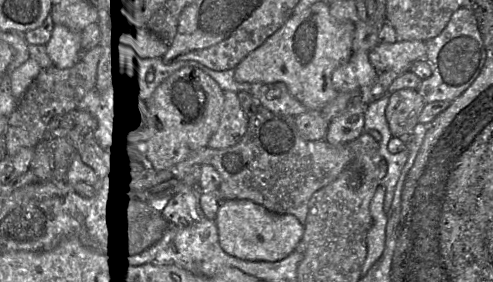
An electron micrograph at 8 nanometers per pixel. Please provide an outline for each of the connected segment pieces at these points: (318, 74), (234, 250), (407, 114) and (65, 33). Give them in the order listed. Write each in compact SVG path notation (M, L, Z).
M317 2L299 14L293 13L278 31L241 60L234 68L234 78L237 82L250 84L283 82L290 94L299 100L307 110L321 111L338 94L333 87L332 74L336 68L347 63L353 54L354 32L355 23L335 19L330 14L329 4Z
M226 200L215 219L221 249L235 258L252 262L276 262L295 251L304 226L290 214L275 214L249 200Z
M400 89L390 95L386 119L392 137L413 134L425 102L416 89Z
M54 24L51 38L45 46L52 67L59 70L70 68L78 60L80 33L75 33L64 25Z

